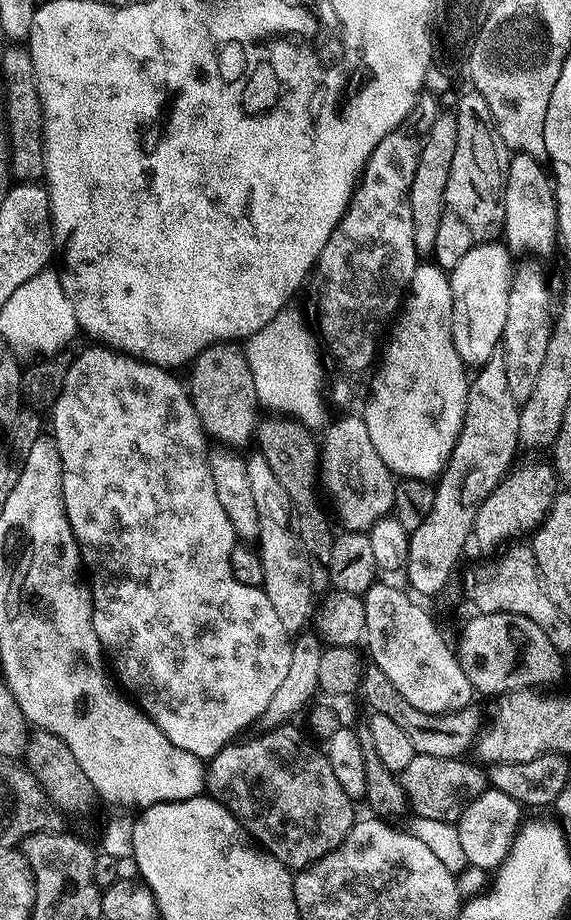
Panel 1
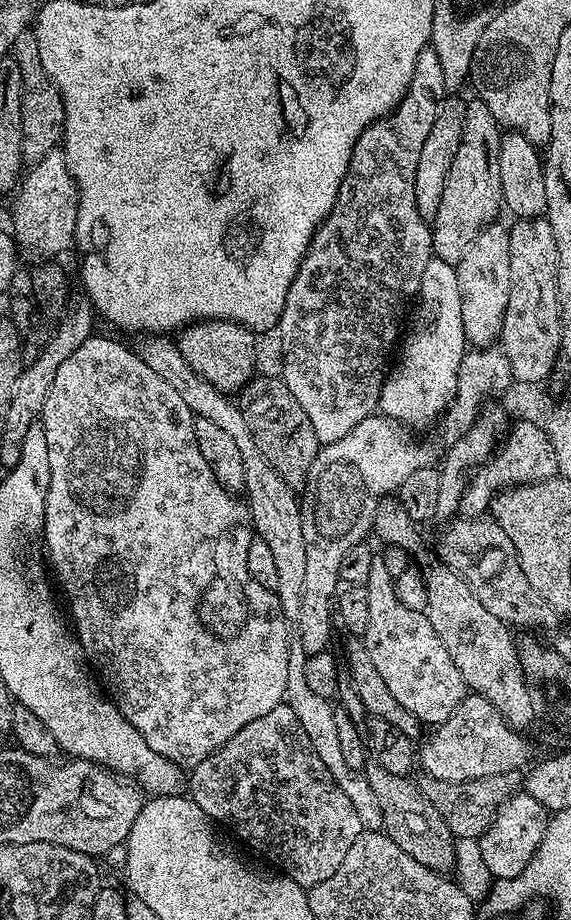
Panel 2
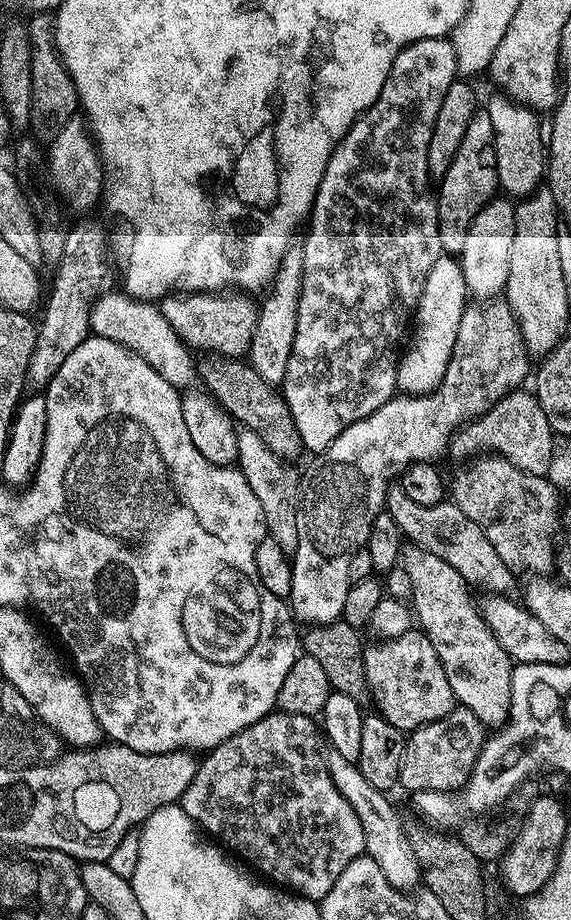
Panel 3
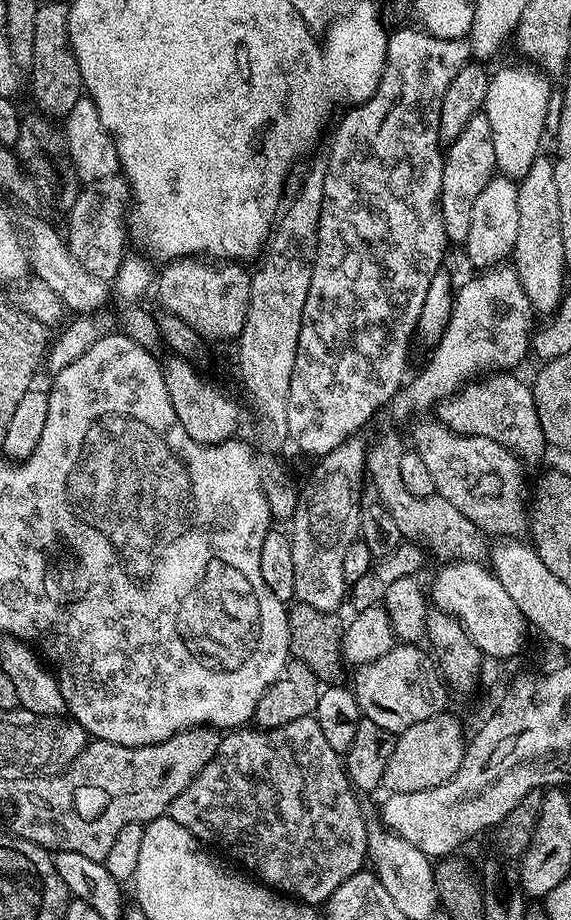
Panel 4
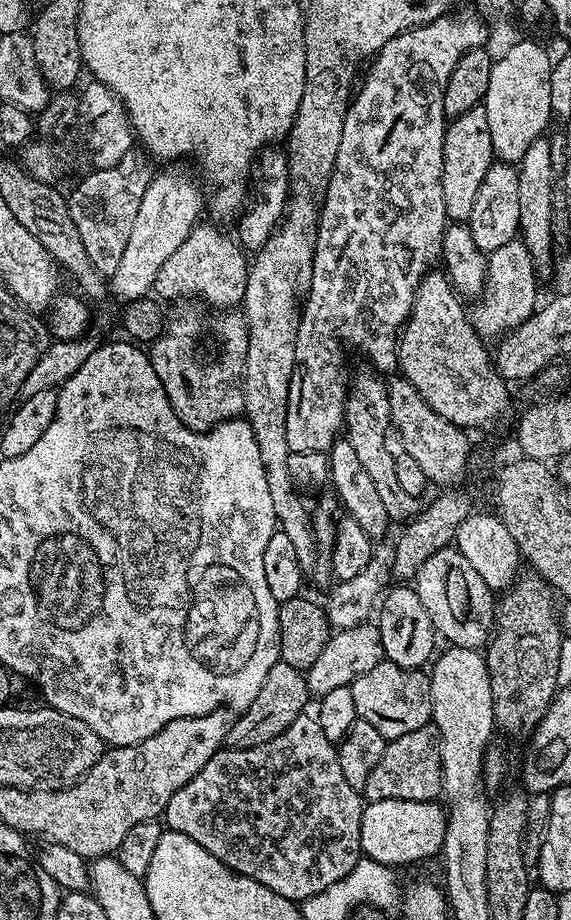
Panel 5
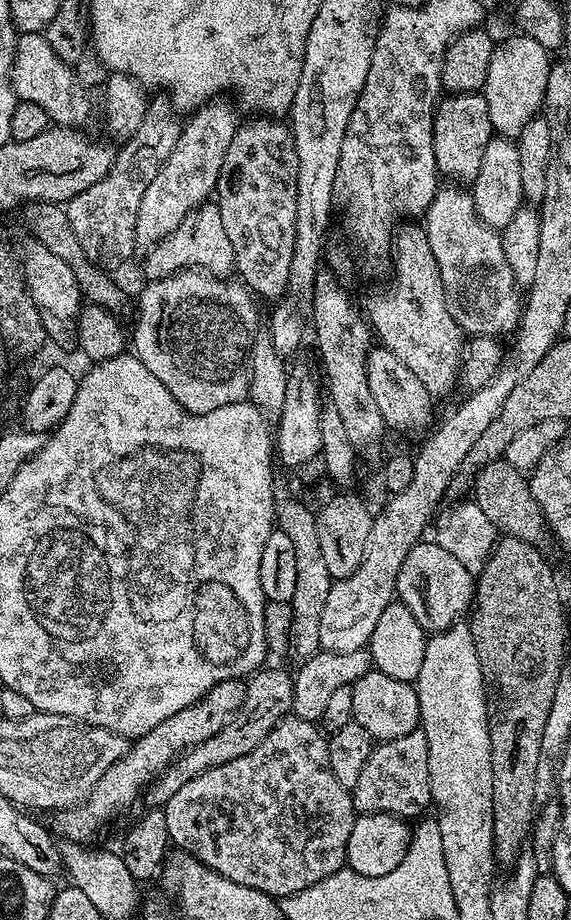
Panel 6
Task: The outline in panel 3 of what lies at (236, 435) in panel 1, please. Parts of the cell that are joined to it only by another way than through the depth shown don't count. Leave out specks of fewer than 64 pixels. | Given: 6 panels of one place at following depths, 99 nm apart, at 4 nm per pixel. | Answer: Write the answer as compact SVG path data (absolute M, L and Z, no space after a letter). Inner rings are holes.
M194 292L191 294L173 294L159 301L158 307L166 321L174 328L174 332L188 348L200 354L226 356L229 358L247 357L254 330L256 329L257 305L251 304L249 297L244 294L209 294L207 292Z

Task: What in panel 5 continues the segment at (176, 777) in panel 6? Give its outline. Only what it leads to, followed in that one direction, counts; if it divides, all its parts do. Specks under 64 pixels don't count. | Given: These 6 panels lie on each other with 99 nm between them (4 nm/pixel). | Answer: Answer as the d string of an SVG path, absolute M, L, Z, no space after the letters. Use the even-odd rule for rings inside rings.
M277 662L266 674L266 682L262 682L262 690L258 690L258 698L250 702L245 712L239 713L230 726L227 747L230 748L253 748L259 744L270 742L270 738L278 738L290 722L294 722L305 711L304 708L310 701L308 690L308 677L303 671L283 662Z

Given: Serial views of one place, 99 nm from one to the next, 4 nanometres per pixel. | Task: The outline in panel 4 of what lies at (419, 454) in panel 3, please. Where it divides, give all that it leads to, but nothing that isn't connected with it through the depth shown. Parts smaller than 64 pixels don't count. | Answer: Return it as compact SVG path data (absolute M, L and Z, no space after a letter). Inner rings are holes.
M515 267L489 268L476 274L473 280L466 281L461 288L459 285L454 292L452 313L448 319L448 325L444 327L444 333L435 345L437 348L436 353L432 356L432 361L421 370L420 377L412 385L409 383L403 389L402 400L404 396L405 406L431 409L437 402L457 395L465 385L485 374L516 370L516 367L530 356L530 333L534 328L532 319L534 319L532 304L526 298L526 292L522 290L522 282L518 278ZM360 438L347 440L319 457L315 464L316 469L308 476L309 484L300 488L296 513L290 517L295 599L315 610L335 613L346 600L342 558L360 536L362 500L358 492L356 496L355 484L366 476L366 444Z

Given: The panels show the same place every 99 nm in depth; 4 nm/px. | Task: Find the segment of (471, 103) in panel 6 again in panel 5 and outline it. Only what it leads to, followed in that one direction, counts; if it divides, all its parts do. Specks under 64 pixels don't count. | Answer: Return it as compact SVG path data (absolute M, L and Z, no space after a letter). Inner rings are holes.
M483 104L474 106L474 110L466 110L461 116L455 117L444 129L444 153L442 154L442 199L446 201L446 214L449 221L466 222L470 218L470 210L474 210L474 197L478 195L478 186L482 186L482 178L486 178L486 170L494 163L492 143L490 142L490 122L486 122L486 110Z

